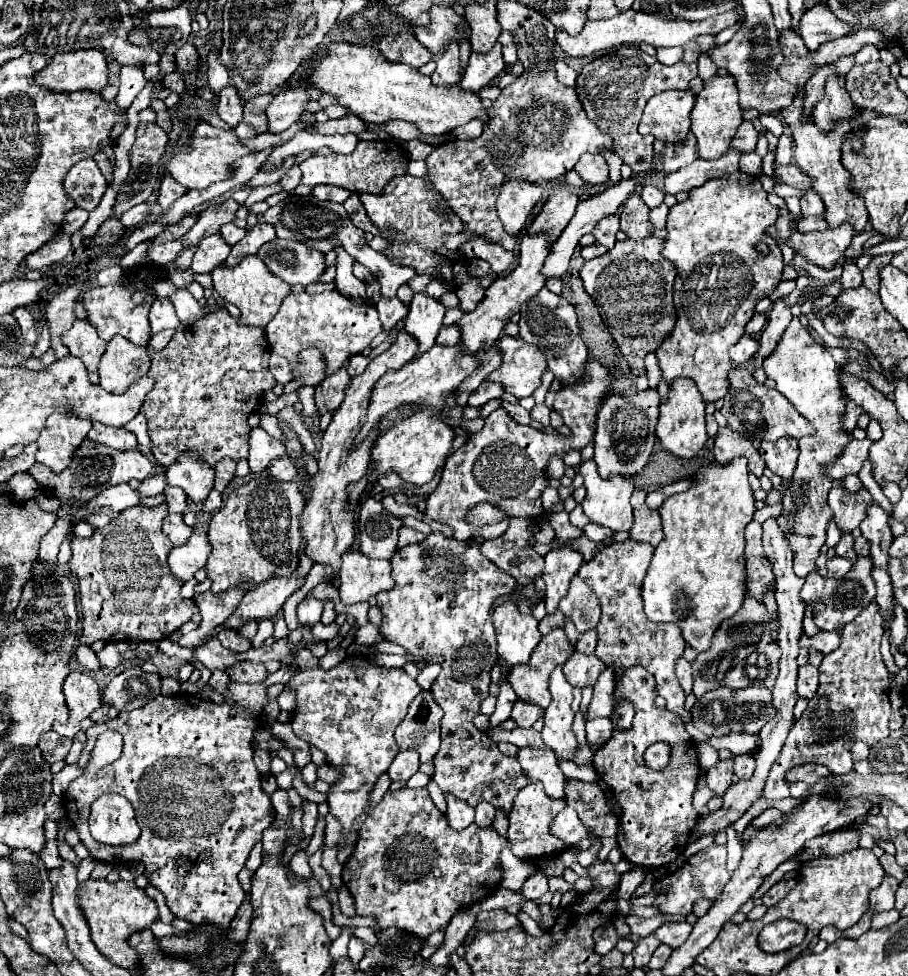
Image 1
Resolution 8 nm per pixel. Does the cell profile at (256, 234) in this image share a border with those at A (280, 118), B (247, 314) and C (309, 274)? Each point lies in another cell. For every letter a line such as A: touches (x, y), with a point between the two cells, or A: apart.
A: apart
B: touches (240, 260)
C: touches (264, 243)

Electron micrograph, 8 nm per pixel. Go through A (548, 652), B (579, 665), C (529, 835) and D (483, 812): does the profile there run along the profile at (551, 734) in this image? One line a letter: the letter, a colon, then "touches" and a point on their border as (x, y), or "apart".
A: touches (548, 684)
B: touches (567, 677)
C: apart
D: apart

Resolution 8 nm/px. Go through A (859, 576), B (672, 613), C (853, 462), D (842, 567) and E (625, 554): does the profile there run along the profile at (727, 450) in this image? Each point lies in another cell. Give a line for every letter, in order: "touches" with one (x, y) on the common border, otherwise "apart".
A: apart
B: touches (731, 461)
C: apart
D: apart
E: apart

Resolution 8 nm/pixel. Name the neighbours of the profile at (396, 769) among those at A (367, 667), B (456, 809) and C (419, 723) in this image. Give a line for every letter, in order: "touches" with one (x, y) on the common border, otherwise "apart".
A: touches (392, 760)
B: apart
C: touches (414, 750)

